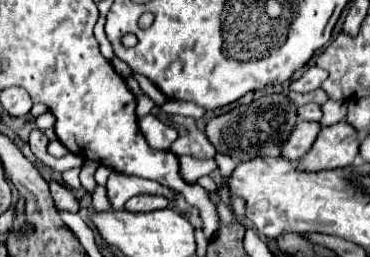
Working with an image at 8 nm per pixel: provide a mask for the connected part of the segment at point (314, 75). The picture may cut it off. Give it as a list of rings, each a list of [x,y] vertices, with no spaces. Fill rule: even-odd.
[[[313,65],[313,67],[307,67],[299,79],[291,81],[289,89],[297,91],[297,93],[311,93],[311,91],[319,89],[325,79],[327,79],[327,71],[323,71],[317,65]]]

